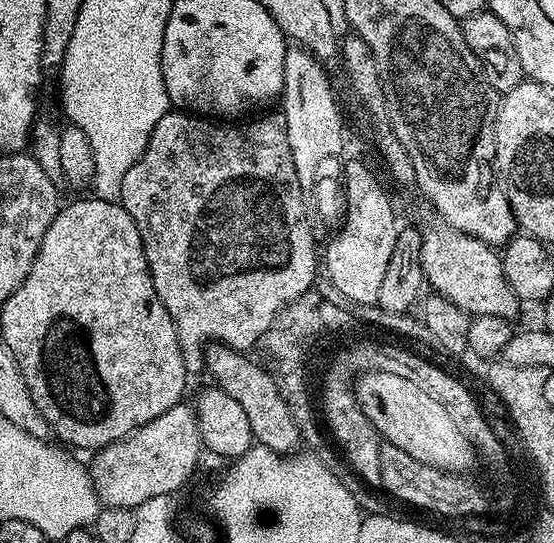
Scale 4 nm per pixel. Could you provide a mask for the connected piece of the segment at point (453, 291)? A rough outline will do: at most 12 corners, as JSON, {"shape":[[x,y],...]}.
{"shape":[[425,231],[427,287],[469,317],[515,321],[522,302],[497,249]]}

